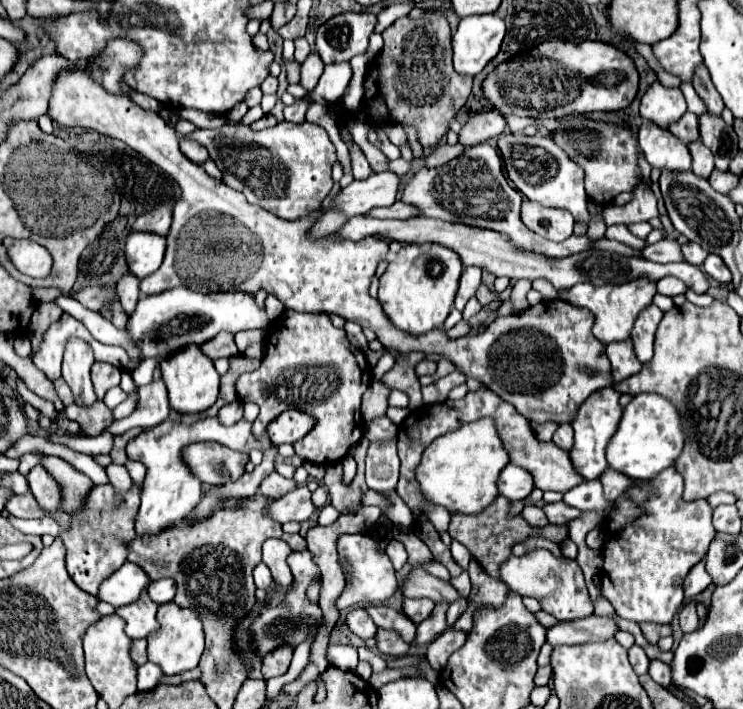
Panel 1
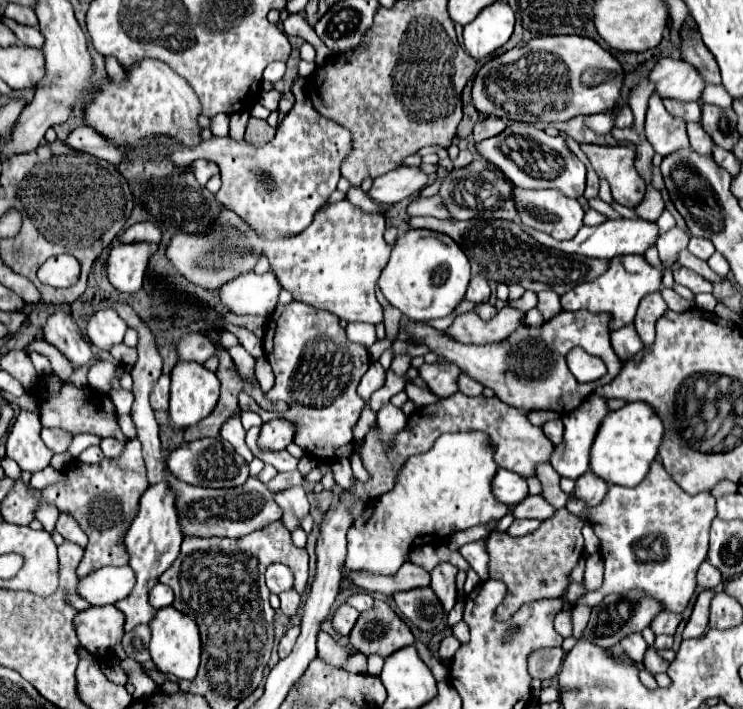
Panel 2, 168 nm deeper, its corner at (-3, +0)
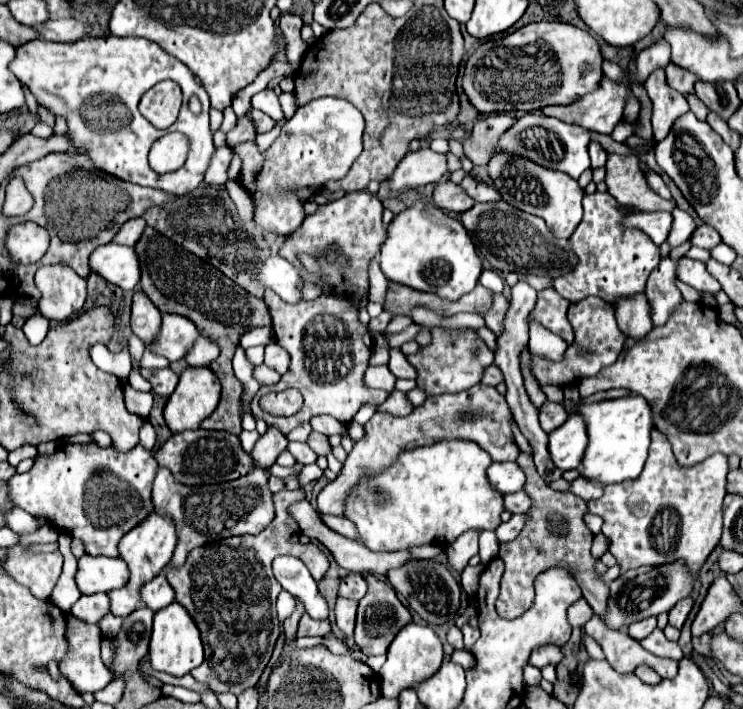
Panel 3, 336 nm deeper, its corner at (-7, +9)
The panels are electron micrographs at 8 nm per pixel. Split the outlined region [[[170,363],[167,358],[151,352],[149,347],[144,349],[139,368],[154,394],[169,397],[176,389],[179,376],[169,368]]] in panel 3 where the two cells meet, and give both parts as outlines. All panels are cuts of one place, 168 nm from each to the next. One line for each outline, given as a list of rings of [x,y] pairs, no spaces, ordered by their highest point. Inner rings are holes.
[[[149,347],[144,349],[144,352],[141,356],[141,365],[140,369],[161,369],[164,367],[169,367],[169,362],[167,358],[163,358],[162,356],[155,354],[150,351]]]
[[[169,367],[161,369],[140,369],[141,376],[144,377],[150,385],[154,394],[169,397],[178,384],[179,376]]]

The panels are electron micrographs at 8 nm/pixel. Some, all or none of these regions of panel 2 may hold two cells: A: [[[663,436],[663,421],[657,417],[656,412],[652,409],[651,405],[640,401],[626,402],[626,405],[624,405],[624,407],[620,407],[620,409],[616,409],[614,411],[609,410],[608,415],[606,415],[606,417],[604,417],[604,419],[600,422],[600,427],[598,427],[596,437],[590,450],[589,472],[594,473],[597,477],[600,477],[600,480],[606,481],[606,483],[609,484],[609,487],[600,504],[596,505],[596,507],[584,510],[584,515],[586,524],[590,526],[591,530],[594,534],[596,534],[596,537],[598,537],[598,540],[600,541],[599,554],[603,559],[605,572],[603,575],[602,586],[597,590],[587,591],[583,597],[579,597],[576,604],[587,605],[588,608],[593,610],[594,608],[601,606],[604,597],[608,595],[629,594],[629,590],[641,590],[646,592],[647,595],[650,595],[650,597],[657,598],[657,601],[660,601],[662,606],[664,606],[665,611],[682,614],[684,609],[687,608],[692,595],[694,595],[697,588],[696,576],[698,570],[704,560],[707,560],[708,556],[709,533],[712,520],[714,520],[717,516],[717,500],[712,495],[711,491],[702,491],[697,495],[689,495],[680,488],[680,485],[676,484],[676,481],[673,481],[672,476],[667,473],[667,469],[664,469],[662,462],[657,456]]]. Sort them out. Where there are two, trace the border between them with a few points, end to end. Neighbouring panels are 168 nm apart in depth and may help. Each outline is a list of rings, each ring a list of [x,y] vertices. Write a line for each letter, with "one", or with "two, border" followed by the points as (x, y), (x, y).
A: two, border (657, 456), (647, 468), (646, 474), (637, 484), (631, 487), (617, 484), (609, 485)

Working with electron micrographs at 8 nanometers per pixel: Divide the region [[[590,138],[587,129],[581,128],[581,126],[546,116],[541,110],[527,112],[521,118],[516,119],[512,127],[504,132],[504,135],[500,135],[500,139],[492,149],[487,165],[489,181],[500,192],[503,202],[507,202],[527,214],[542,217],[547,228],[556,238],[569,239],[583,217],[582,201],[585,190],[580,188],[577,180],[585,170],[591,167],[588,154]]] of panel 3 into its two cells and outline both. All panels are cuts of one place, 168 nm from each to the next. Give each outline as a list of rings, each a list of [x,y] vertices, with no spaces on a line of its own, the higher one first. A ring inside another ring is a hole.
[[[538,110],[527,112],[521,118],[516,119],[512,127],[508,128],[504,135],[500,135],[491,155],[521,156],[548,170],[564,172],[574,180],[578,180],[579,176],[591,167],[588,154],[590,138],[587,129],[563,122],[559,118],[546,116]]]
[[[491,155],[487,165],[489,181],[500,192],[503,202],[527,214],[539,216],[559,239],[569,239],[582,221],[585,190],[564,172],[548,170],[521,156]]]

